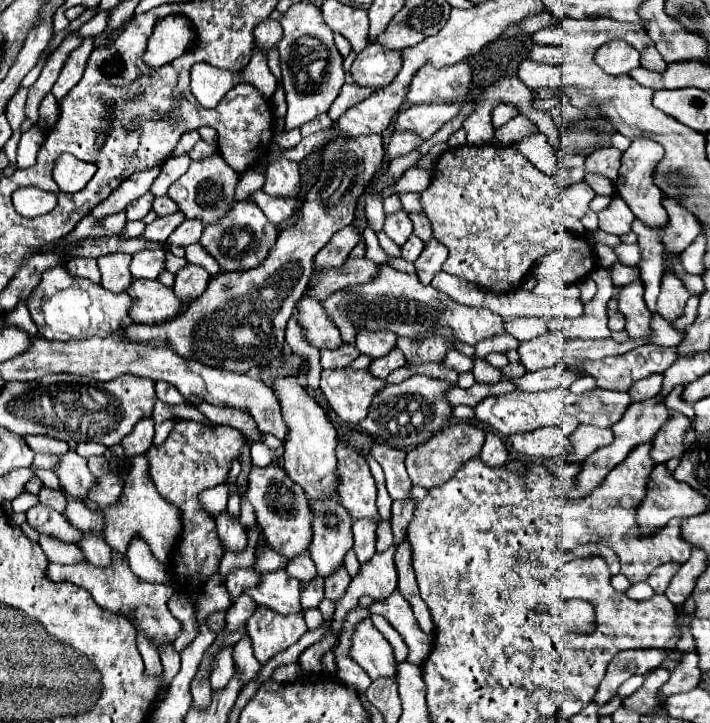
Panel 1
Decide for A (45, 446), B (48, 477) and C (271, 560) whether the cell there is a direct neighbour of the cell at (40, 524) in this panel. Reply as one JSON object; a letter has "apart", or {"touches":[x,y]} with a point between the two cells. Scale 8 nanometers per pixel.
{"A":"apart","B":"apart","C":"apart"}

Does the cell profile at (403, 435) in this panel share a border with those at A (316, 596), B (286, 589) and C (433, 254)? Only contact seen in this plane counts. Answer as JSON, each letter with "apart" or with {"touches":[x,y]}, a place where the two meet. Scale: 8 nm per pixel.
{"A":"apart","B":"apart","C":"apart"}

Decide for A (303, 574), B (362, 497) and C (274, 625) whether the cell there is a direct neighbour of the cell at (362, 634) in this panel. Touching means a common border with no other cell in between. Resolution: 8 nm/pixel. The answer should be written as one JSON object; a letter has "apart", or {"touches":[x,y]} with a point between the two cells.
{"A":"apart","B":"apart","C":"apart"}

